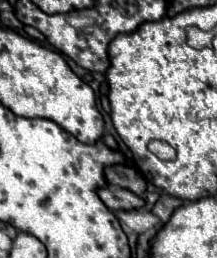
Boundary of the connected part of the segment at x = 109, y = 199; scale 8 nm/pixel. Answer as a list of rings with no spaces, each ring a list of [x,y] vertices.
[[[102,188],[98,192],[98,196],[114,212],[144,208],[144,200],[140,196],[136,196],[136,194],[132,194],[130,190],[124,190],[124,188]]]

